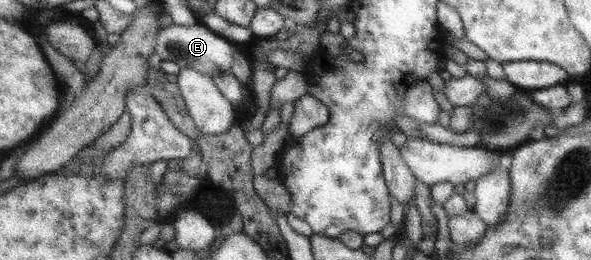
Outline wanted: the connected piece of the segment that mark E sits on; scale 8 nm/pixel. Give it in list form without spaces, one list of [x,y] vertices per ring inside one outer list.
[[[200,22],[191,27],[177,26],[173,23],[167,28],[160,28],[153,52],[161,57],[161,61],[170,60],[177,63],[181,69],[193,69],[213,78],[219,71],[232,72],[233,59],[239,54],[239,48],[235,46],[235,43],[216,34]]]

